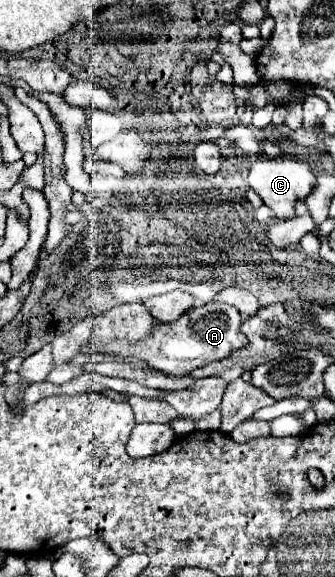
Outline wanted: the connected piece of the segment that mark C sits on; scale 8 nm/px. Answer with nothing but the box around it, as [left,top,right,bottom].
[249,159,315,219]

